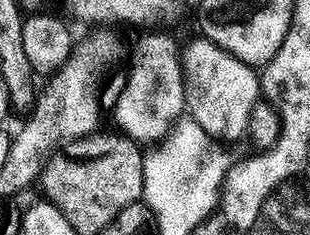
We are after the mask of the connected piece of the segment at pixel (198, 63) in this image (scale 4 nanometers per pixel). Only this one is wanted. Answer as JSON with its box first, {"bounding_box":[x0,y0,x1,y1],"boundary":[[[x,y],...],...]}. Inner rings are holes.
{"bounding_box":[180,35,261,143],"boundary":[[[196,35],[180,51],[184,81],[185,110],[189,118],[203,127],[214,140],[227,143],[245,136],[248,115],[261,96],[261,80],[257,70],[206,37]]]}

